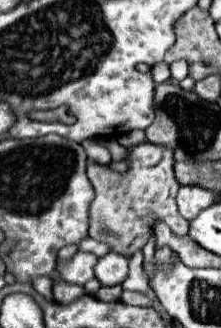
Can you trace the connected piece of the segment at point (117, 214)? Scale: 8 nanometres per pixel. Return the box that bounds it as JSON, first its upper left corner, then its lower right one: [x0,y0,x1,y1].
[86,141,188,257]

